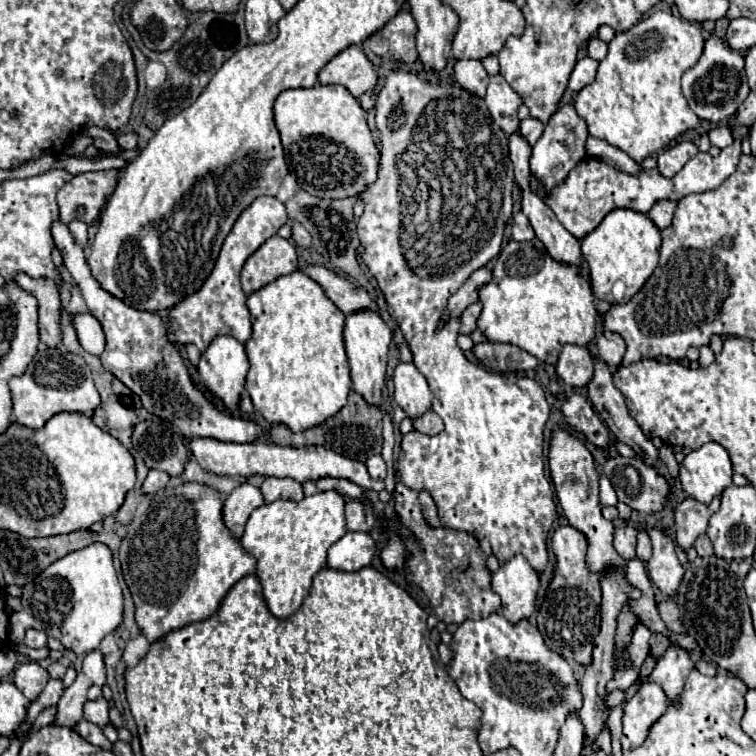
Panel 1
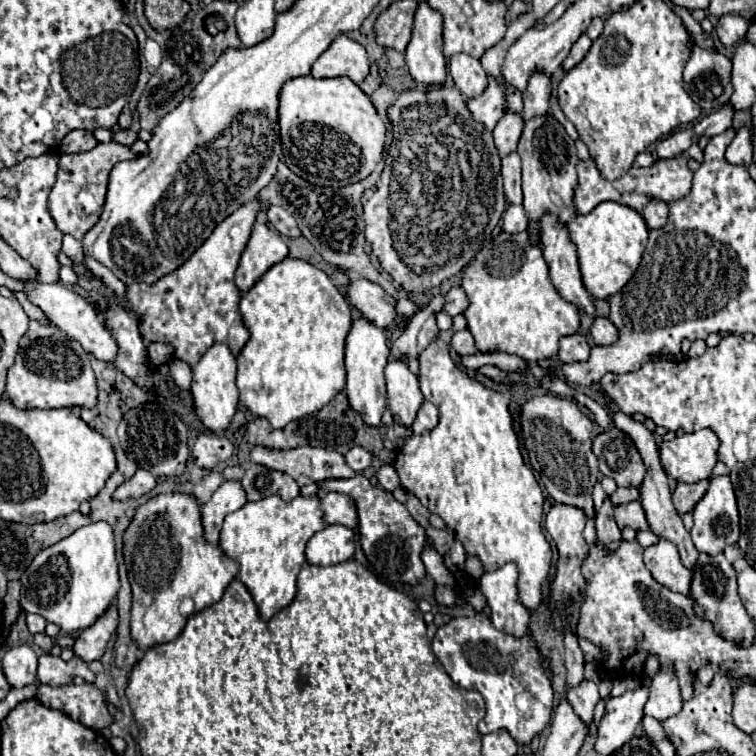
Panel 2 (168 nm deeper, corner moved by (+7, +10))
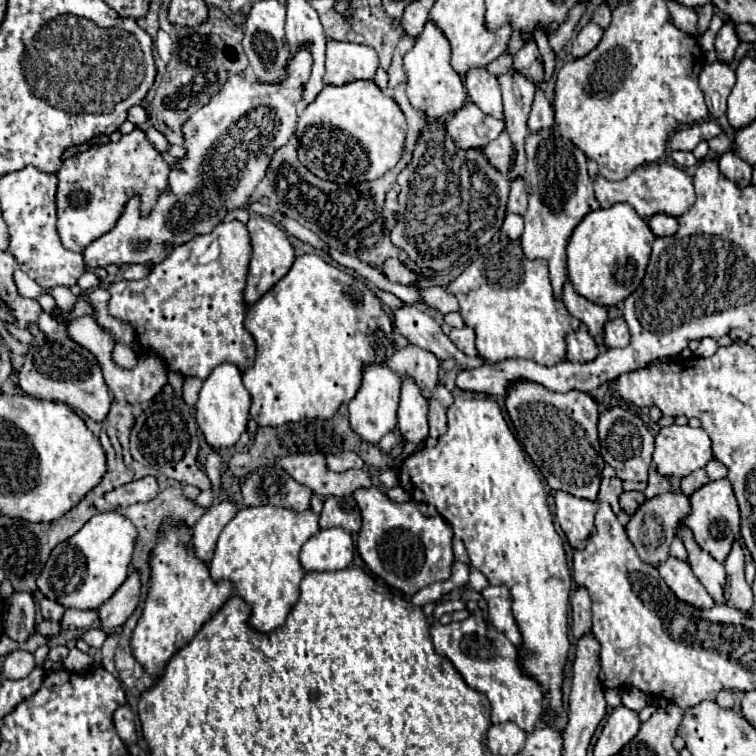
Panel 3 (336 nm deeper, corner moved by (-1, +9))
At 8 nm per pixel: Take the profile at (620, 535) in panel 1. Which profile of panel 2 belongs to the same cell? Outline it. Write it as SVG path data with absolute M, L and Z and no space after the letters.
M629 501L629 503L617 505L615 507L615 521L619 527L631 527L635 531L649 527L647 519L645 519L645 511L639 501Z

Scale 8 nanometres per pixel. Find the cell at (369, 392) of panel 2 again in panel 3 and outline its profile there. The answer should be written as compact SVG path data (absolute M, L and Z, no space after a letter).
M385 362L365 364L363 380L357 396L349 402L349 422L353 430L367 442L379 442L387 432L397 426L397 404L399 404L401 376L393 372Z

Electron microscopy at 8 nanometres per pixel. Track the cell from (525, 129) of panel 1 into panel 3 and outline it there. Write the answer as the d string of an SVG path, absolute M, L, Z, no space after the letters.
M505 130L493 142L489 142L485 146L485 156L489 158L489 162L493 162L493 166L497 166L497 170L501 170L505 176L509 176L509 170L511 170L513 158L515 158L515 146Z

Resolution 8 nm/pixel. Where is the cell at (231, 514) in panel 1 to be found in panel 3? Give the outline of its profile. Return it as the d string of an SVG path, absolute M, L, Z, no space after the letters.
M223 500L219 504L209 506L205 514L199 518L197 526L193 528L193 546L195 546L195 554L203 562L207 564L211 562L221 530L237 512L239 512L239 506L235 500Z

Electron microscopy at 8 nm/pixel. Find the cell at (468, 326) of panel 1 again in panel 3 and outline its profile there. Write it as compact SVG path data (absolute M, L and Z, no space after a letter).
M433 286L433 288L427 288L427 290L421 290L423 294L423 302L433 308L433 310L439 310L441 314L449 314L449 312L459 312L459 302L457 298L441 288L441 286Z

